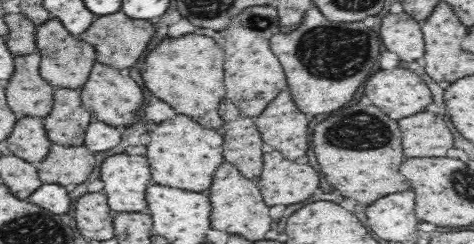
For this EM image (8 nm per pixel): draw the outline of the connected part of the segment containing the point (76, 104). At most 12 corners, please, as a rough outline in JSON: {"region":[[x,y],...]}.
{"region":[[57,87],[48,139],[85,144],[92,120],[78,90]]}

